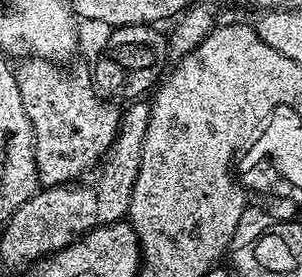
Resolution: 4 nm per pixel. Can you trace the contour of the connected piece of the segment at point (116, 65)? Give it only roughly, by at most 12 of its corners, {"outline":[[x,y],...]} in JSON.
{"outline":[[118,25],[91,69],[106,98],[129,103],[162,80],[166,34]]}

